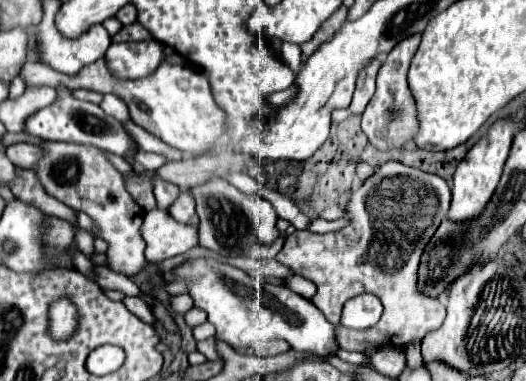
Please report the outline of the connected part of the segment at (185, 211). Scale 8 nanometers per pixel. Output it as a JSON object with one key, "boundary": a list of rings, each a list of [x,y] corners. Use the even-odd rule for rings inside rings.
{"boundary":[[[181,190],[177,200],[169,206],[169,214],[179,220],[179,222],[189,222],[189,224],[199,224],[197,212],[195,212],[195,202],[189,194],[189,190]]]}

